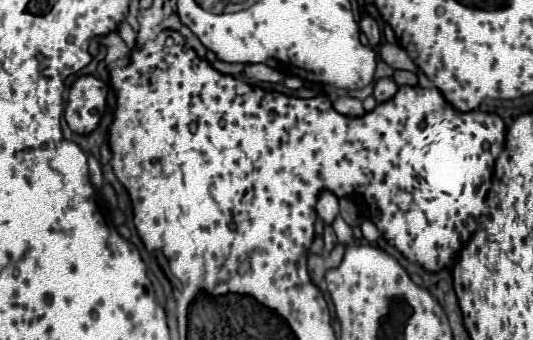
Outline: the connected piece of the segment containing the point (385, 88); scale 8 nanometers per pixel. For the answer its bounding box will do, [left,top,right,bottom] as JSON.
[374,77,398,103]

